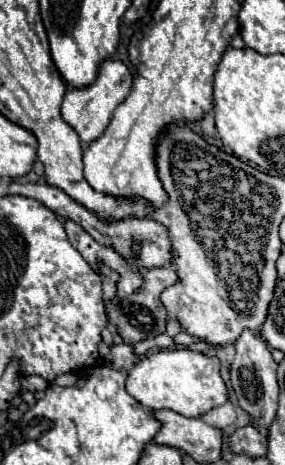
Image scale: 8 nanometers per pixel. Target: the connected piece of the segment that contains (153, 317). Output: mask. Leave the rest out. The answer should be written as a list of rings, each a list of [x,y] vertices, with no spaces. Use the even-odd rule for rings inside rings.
[[[158,267],[158,269],[142,269],[142,277],[144,277],[144,285],[138,293],[126,297],[118,307],[112,305],[112,299],[116,295],[116,273],[112,273],[110,269],[102,269],[102,287],[104,287],[104,303],[106,303],[106,313],[110,323],[116,327],[116,331],[122,335],[124,343],[138,343],[150,337],[156,337],[160,333],[166,331],[166,323],[168,323],[168,313],[160,301],[160,293],[178,283],[178,275],[174,267]]]

